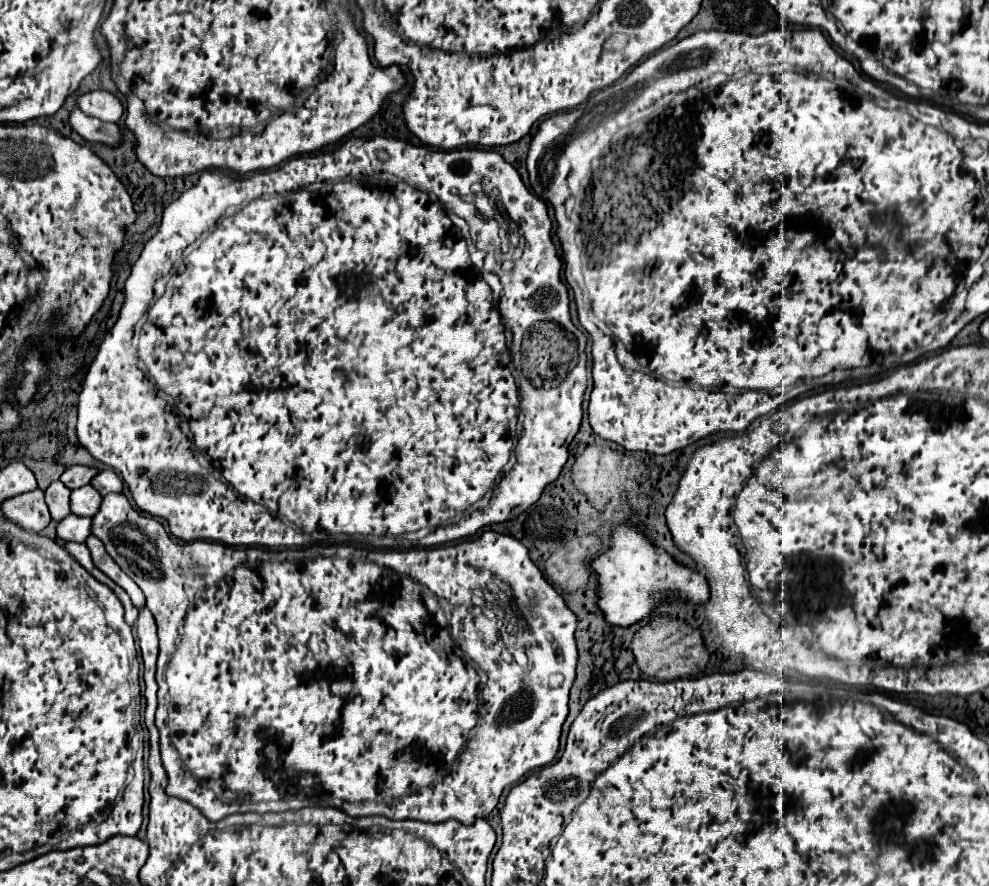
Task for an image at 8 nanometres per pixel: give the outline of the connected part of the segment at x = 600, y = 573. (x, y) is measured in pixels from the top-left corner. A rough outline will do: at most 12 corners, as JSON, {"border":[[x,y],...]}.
{"border":[[637,526],[611,532],[591,562],[615,626],[671,592],[709,598],[707,580],[659,552]]}

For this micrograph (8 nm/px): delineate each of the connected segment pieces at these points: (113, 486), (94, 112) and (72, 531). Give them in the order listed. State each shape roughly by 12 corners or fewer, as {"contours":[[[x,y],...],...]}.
{"contours":[[[101,470],[91,486],[105,496],[123,492],[121,478],[113,470]],[[105,90],[77,96],[81,112],[117,122],[121,102]],[[69,514],[57,522],[57,538],[85,542],[91,518]]]}

